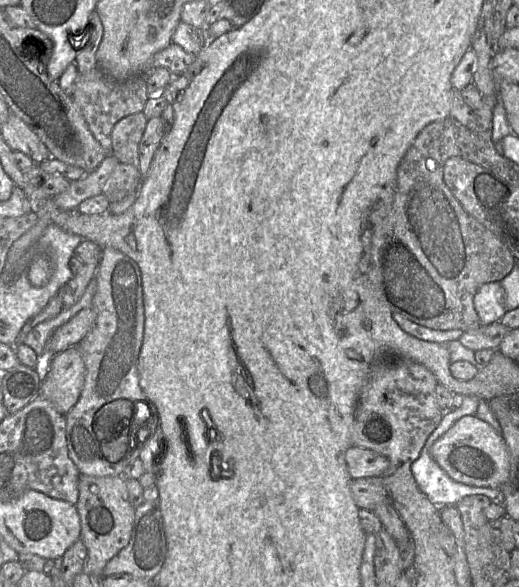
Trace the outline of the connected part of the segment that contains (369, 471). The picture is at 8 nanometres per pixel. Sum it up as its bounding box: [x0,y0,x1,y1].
[345,446,389,479]

